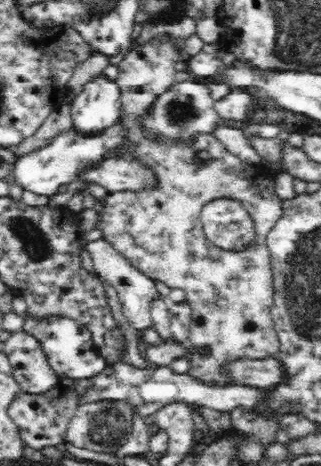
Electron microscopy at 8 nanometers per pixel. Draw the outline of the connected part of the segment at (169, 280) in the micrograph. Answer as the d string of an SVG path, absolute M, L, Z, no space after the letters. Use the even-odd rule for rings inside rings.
M169 35L153 37L143 45L131 47L117 65L115 85L120 91L121 111L118 121L123 138L122 152L129 159L142 165L152 173L153 185L145 185L139 190L124 189L110 192L103 201L101 212L104 240L109 242L134 268L144 273L149 279L163 281L171 289L183 289L191 306L192 322L189 326L188 343L193 348L189 359L191 375L203 382L233 384L228 377L220 373L220 367L227 360L248 357L249 359L273 358L280 348L278 335L272 320L274 299L274 281L270 253L266 246L267 232L273 227L283 213L284 202L275 191L277 171L267 166L253 165L237 155L233 155L212 133L197 133L189 139L166 137L154 133L145 125L145 117L151 115L157 97L175 85L175 64L185 59L176 41ZM231 197L239 200L245 210L251 214L255 224L255 240L241 251L229 251L218 248L211 243L203 232L200 213L202 207L212 199Z

